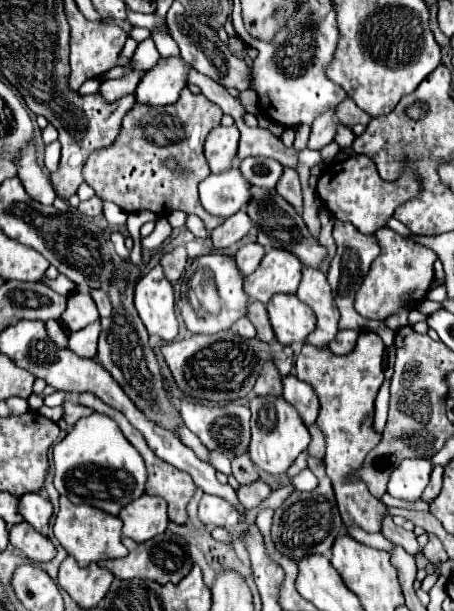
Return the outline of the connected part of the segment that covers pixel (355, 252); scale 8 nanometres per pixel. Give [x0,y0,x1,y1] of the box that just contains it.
[328,220,384,332]

